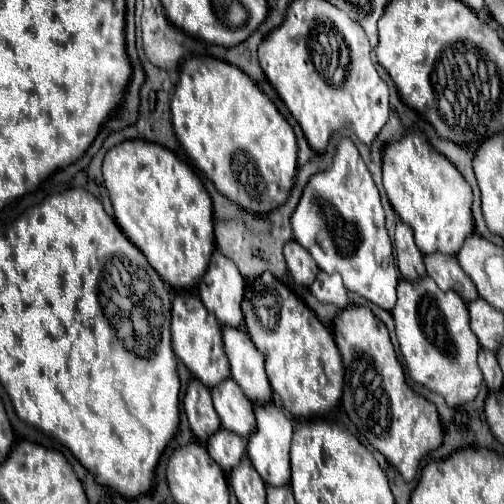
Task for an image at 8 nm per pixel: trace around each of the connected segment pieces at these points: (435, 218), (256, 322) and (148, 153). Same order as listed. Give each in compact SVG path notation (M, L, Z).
M412 128L384 148L382 178L392 208L398 212L400 220L414 230L414 240L420 252L442 252L450 256L458 254L464 240L474 232L470 212L472 188L456 166L432 148L424 132Z
M264 272L248 282L242 312L248 336L266 360L270 386L292 416L310 418L338 405L344 372L334 336L292 290L288 290L274 274Z
M136 138L114 146L104 158L102 172L104 184L114 206L114 218L122 232L130 238L130 242L136 244L136 248L146 256L150 266L162 276L166 284L178 290L196 286L204 270L208 268L214 250L214 234L212 234L212 200L202 180L194 174L194 170L168 148L148 142L144 138Z

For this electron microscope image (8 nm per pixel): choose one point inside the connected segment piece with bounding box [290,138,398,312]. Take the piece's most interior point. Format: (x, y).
(340, 220)

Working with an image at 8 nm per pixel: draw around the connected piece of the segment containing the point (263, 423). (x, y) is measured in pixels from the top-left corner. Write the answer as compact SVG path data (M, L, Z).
M276 402L254 404L256 430L248 440L248 456L266 484L284 486L290 482L290 444L292 444L292 418Z

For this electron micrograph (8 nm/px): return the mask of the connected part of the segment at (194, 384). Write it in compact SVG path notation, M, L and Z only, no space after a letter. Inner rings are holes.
M192 378L188 382L184 396L184 412L194 436L202 444L220 428L220 418L212 406L210 390L198 378Z

